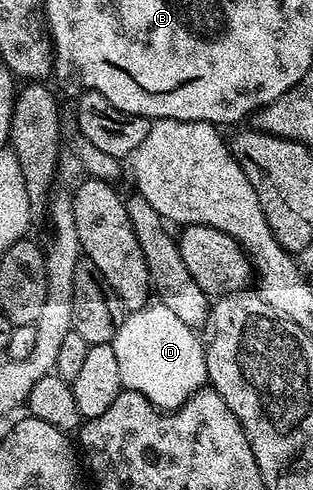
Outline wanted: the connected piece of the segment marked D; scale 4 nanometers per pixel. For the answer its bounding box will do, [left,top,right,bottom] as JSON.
[110,304,208,411]

